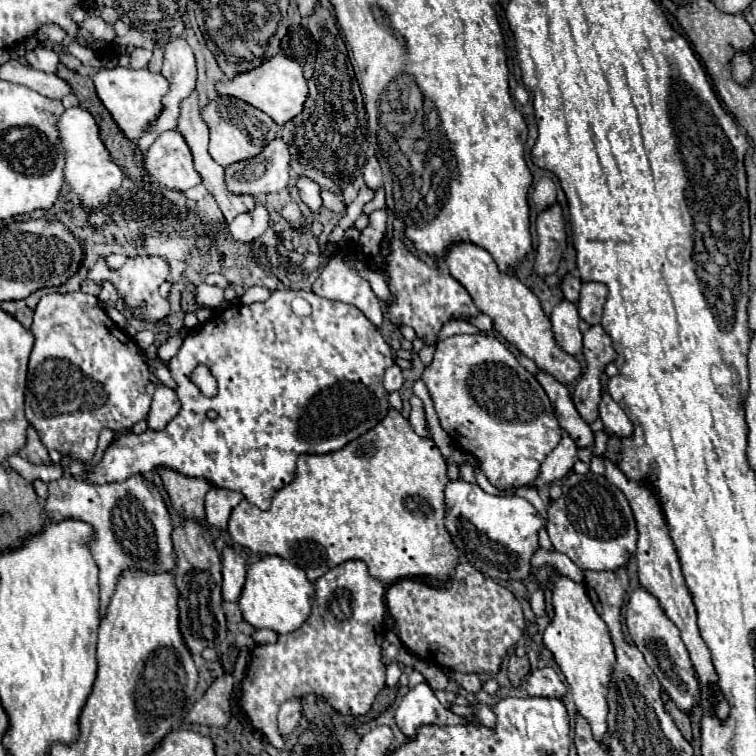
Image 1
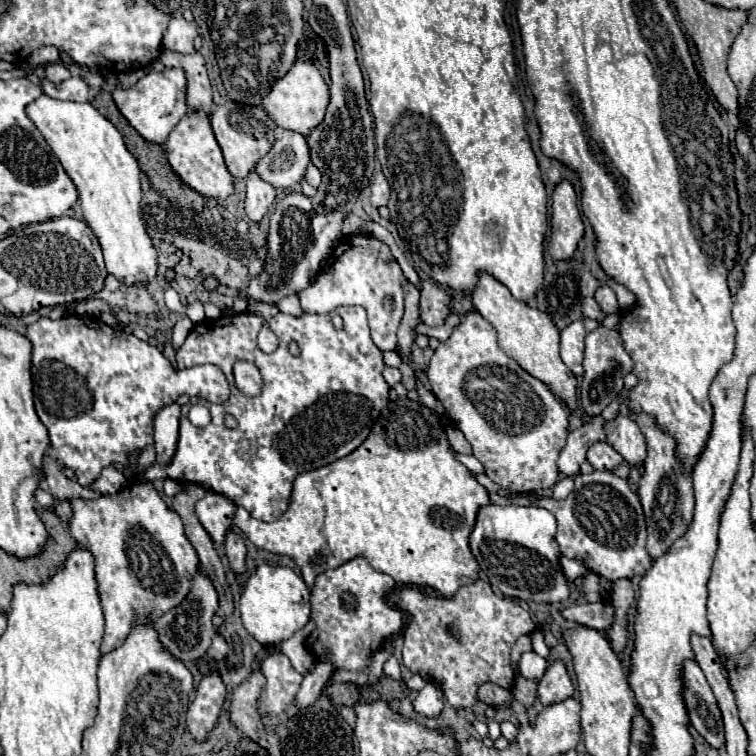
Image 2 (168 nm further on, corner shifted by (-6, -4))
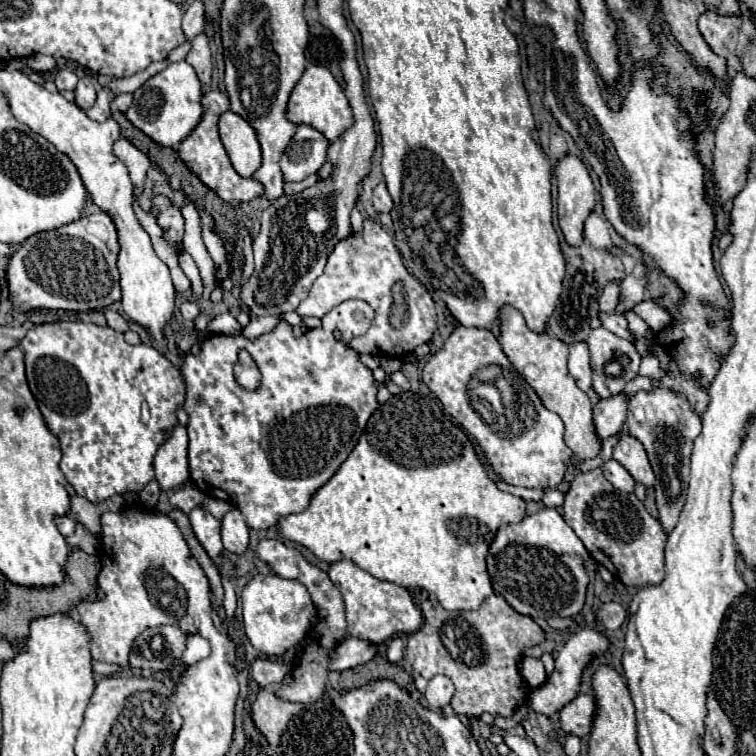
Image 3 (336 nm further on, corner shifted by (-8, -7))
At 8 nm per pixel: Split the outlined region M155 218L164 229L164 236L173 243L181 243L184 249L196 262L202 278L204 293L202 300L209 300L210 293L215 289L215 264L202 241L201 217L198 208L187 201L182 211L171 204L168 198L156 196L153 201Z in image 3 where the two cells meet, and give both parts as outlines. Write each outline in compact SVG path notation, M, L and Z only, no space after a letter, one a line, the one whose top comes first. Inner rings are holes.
M156 196L153 201L155 207L155 218L158 225L164 229L164 236L173 243L182 243L185 234L185 220L181 210L171 204L168 198Z
M187 201L181 211L185 220L185 234L182 238L182 249L184 249L196 262L200 277L202 278L204 293L201 295L202 300L209 300L210 293L215 289L215 264L210 257L210 253L202 241L201 234L201 217L198 208Z

